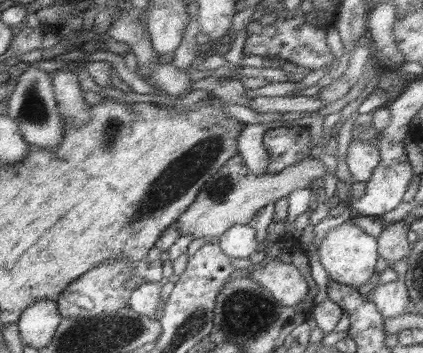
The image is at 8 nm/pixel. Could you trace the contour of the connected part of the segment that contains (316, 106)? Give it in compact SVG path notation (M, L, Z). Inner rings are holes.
M257 96L248 102L248 107L259 112L259 114L267 114L267 112L316 112L323 106L327 105L324 100L320 100L318 96L279 96L265 97Z

